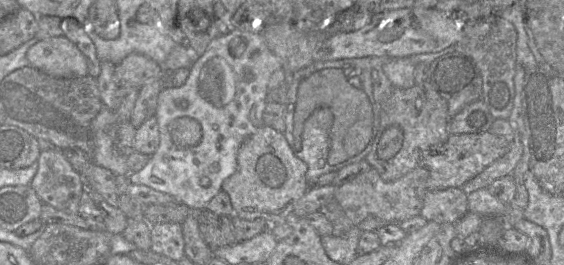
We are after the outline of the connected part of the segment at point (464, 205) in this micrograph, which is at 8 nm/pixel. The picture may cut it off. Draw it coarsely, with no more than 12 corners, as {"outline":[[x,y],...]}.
{"outline":[[461,188],[428,191],[420,216],[456,224],[468,212]]}

